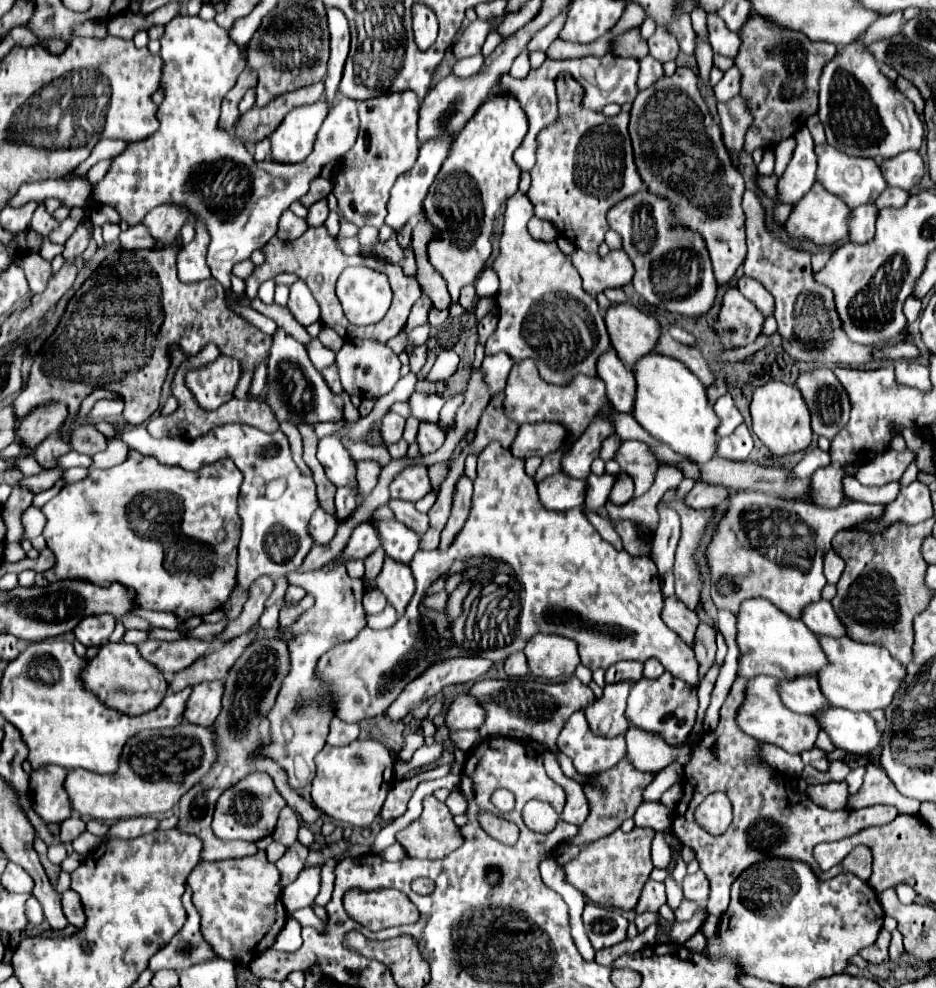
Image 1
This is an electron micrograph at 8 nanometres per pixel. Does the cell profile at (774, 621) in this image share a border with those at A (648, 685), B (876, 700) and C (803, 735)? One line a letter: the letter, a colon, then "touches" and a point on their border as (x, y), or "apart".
A: apart
B: touches (823, 653)
C: touches (764, 674)

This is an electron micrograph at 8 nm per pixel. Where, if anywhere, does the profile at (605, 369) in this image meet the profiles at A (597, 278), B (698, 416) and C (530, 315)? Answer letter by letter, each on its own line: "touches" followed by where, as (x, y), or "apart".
A: apart
B: touches (635, 388)
C: touches (596, 361)

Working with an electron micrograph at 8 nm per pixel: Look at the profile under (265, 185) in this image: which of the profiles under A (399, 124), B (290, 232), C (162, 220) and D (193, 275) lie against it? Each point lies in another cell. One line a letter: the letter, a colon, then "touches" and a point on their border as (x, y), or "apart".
A: touches (356, 135)
B: touches (279, 220)
C: touches (170, 202)
D: touches (207, 246)

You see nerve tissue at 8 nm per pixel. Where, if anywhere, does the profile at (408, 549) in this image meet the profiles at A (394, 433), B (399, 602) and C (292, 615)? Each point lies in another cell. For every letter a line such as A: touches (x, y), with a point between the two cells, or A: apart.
A: apart
B: touches (397, 561)
C: apart

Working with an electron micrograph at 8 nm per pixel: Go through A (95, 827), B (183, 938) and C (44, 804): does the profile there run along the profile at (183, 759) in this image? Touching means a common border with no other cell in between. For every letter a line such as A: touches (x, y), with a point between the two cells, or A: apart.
A: touches (100, 819)
B: apart
C: touches (67, 793)

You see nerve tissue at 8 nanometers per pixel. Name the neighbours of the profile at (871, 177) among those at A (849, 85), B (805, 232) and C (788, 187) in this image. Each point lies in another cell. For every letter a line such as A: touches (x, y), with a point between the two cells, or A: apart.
A: touches (850, 155)
B: touches (833, 195)
C: touches (816, 162)

